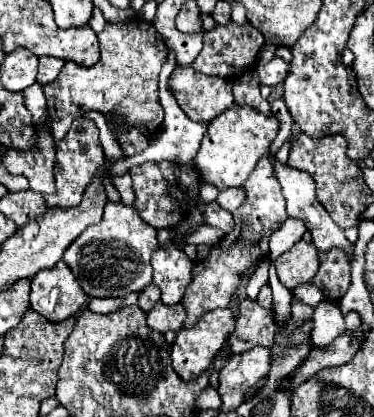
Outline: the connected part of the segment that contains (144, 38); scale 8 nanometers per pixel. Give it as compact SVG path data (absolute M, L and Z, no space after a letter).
M133 18L127 24L107 24L105 30L99 34L99 44L101 44L101 58L95 66L83 68L83 66L77 66L75 62L65 62L61 74L53 82L43 84L51 122L61 122L65 118L71 120L71 118L83 116L91 110L97 110L107 118L109 130L115 136L117 128L113 126L111 114L117 108L117 114L123 116L125 128L137 128L147 138L153 138L155 132L163 124L163 106L159 102L159 74L161 74L163 64L169 58L169 52L167 52L163 38L159 36L159 32L155 32L155 26L151 22L147 22L145 18Z

